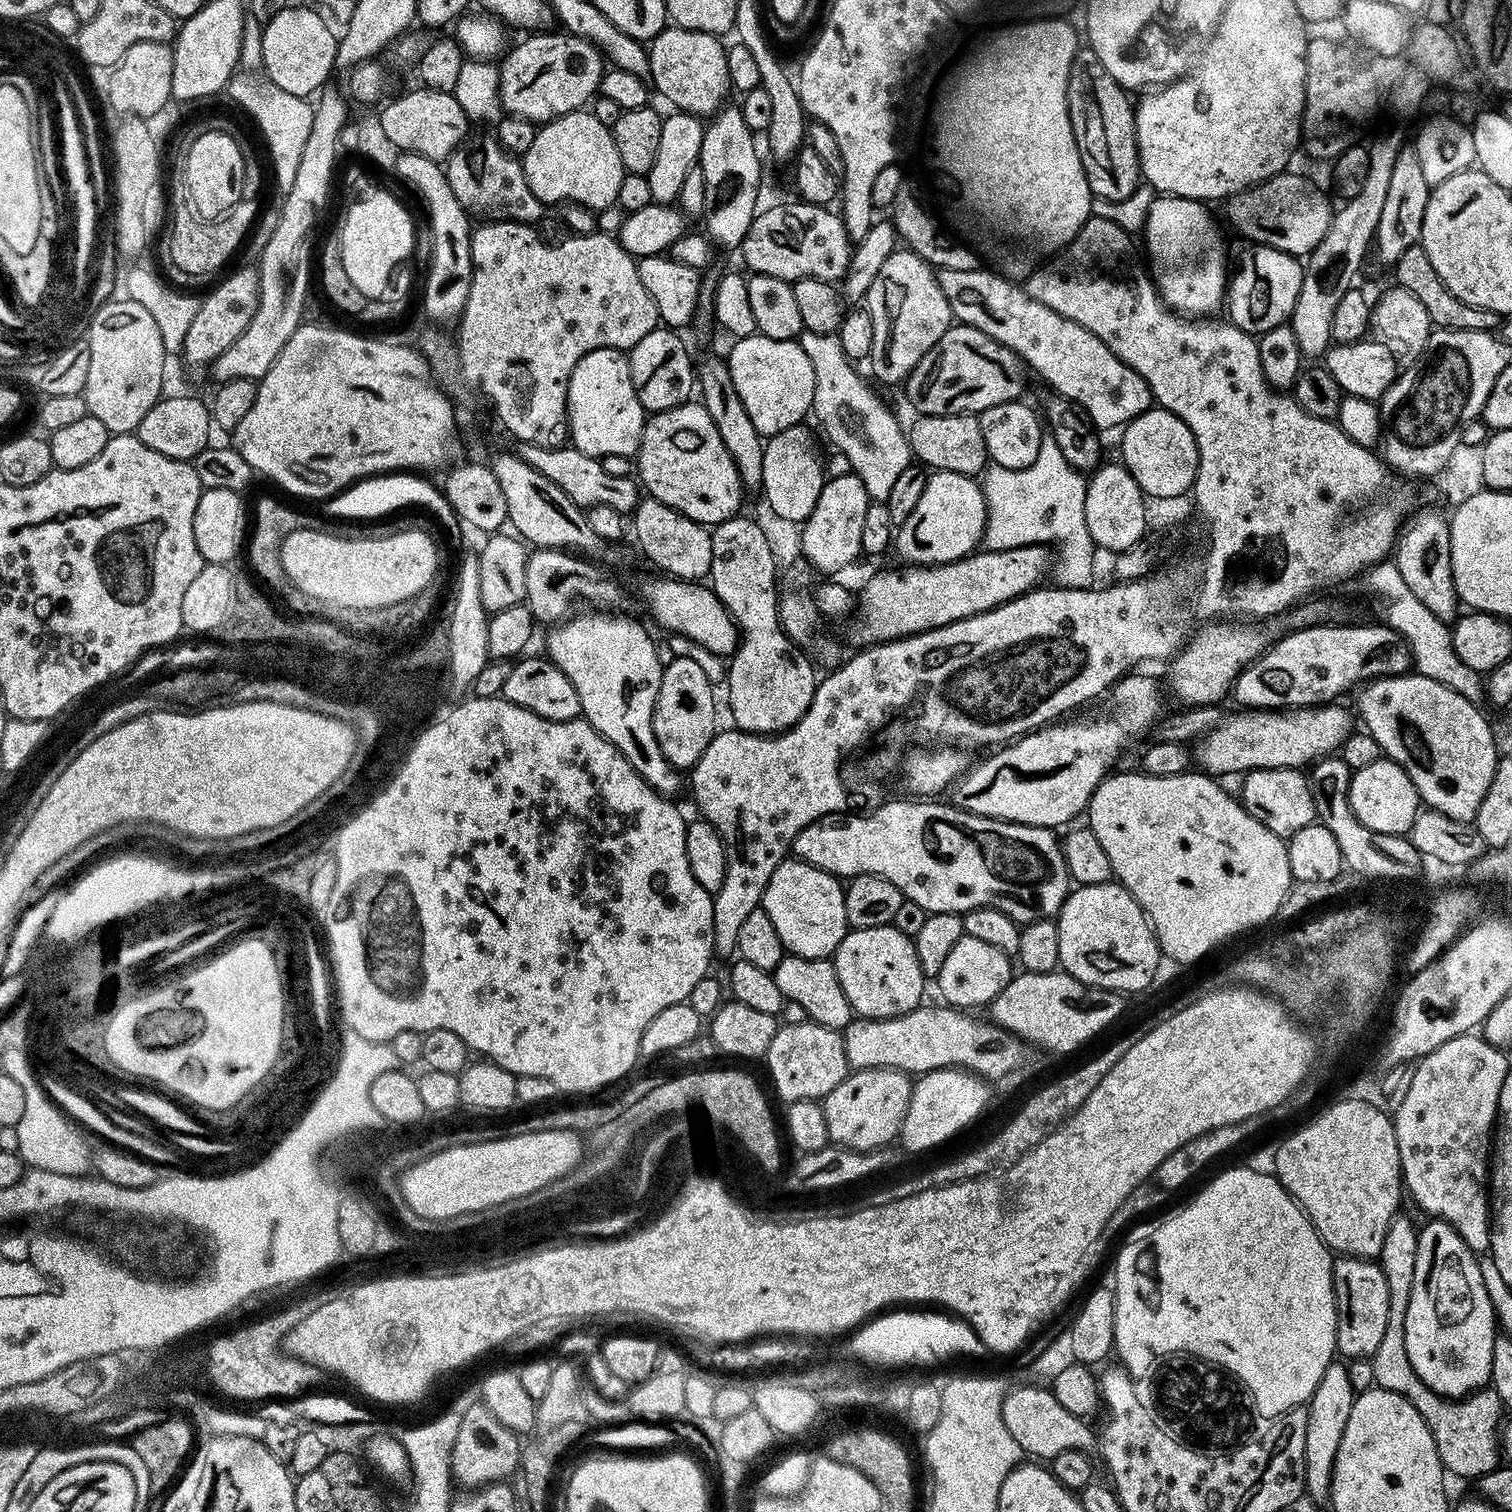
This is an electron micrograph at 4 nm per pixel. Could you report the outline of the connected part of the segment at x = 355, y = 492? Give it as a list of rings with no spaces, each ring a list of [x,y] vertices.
[[[399,472],[381,474],[356,481],[353,485],[349,485],[348,488],[344,489],[343,492],[331,497],[325,503],[325,506],[327,505],[326,510],[330,514],[342,518],[368,520],[370,518],[380,518],[396,510],[418,504],[430,510],[438,518],[452,543],[460,543],[463,527],[458,515],[450,506],[449,500],[445,498],[443,491],[439,487],[434,488],[416,476],[419,475]]]

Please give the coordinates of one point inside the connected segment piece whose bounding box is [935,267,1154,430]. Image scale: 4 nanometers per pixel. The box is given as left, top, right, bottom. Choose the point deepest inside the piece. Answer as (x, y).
(1078, 366)

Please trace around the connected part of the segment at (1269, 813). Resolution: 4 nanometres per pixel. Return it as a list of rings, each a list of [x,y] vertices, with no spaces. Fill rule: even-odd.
[[[1259,768],[1243,777],[1244,785],[1238,791],[1239,799],[1262,826],[1266,826],[1276,836],[1287,838],[1302,826],[1317,823],[1314,794],[1310,792],[1308,777],[1298,768]]]

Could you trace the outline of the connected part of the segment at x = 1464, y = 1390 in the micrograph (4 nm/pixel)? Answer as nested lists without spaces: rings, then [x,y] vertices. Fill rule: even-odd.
[[[1432,1218],[1427,1222],[1429,1224],[1425,1228],[1421,1227],[1418,1232],[1418,1250],[1414,1262],[1414,1286],[1410,1290],[1410,1306],[1406,1306],[1406,1322],[1404,1323],[1406,1354],[1410,1358],[1410,1366],[1414,1366],[1414,1374],[1418,1374],[1418,1378],[1422,1378],[1422,1382],[1426,1382],[1426,1386],[1430,1386],[1430,1390],[1434,1390],[1440,1396],[1463,1398],[1480,1391],[1491,1381],[1494,1342],[1498,1335],[1498,1319],[1490,1302],[1490,1294],[1486,1294],[1486,1286],[1482,1282],[1482,1270],[1477,1253],[1472,1252],[1470,1246],[1466,1246],[1466,1242],[1462,1242],[1460,1235],[1445,1220]]]

